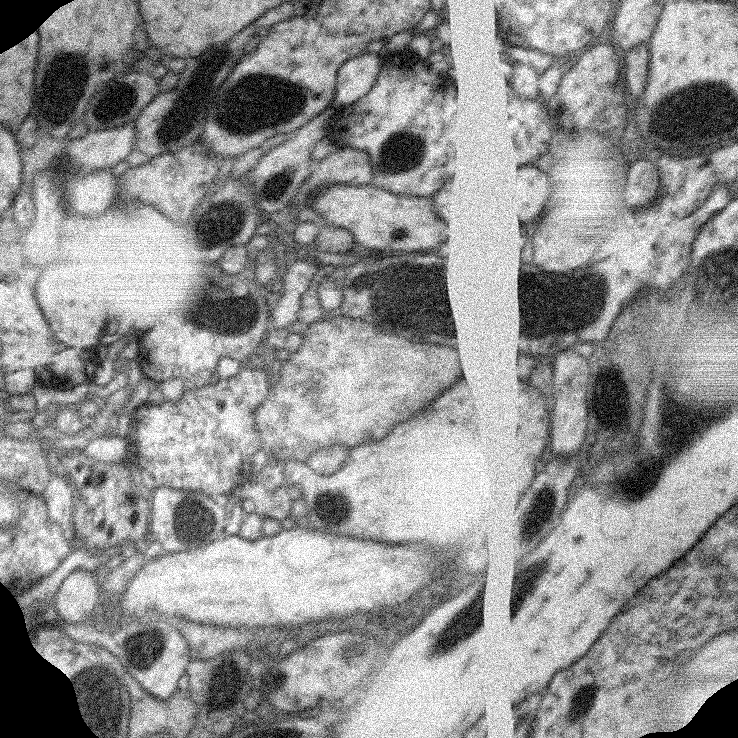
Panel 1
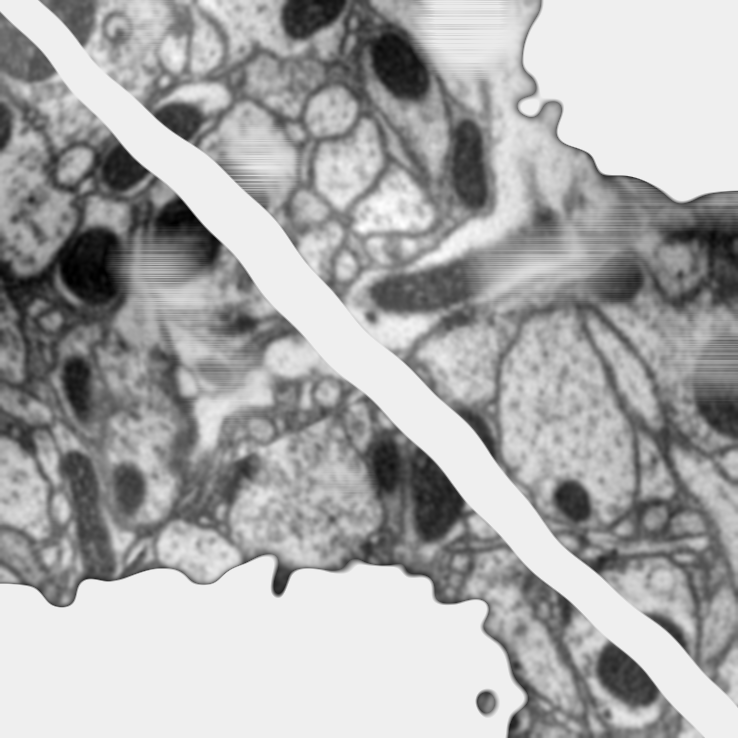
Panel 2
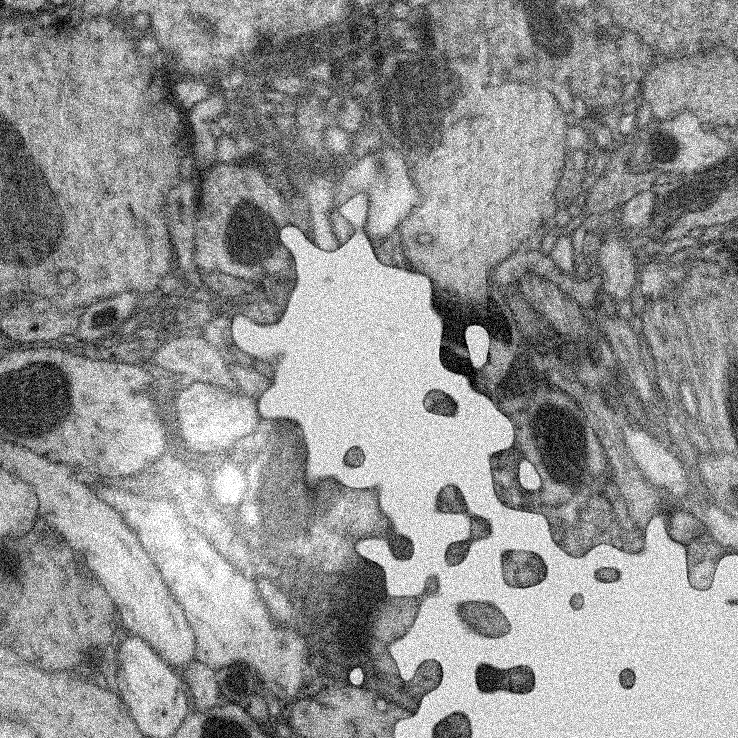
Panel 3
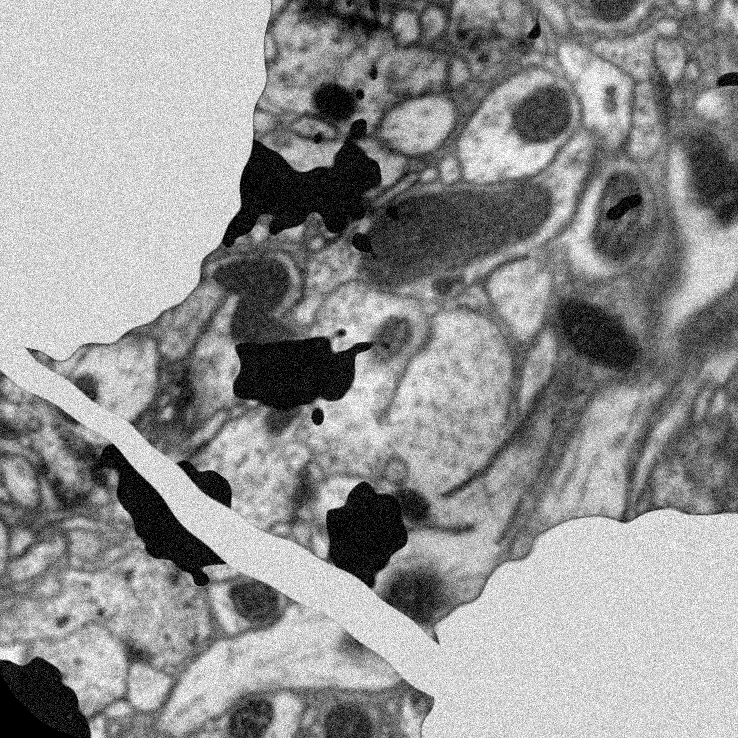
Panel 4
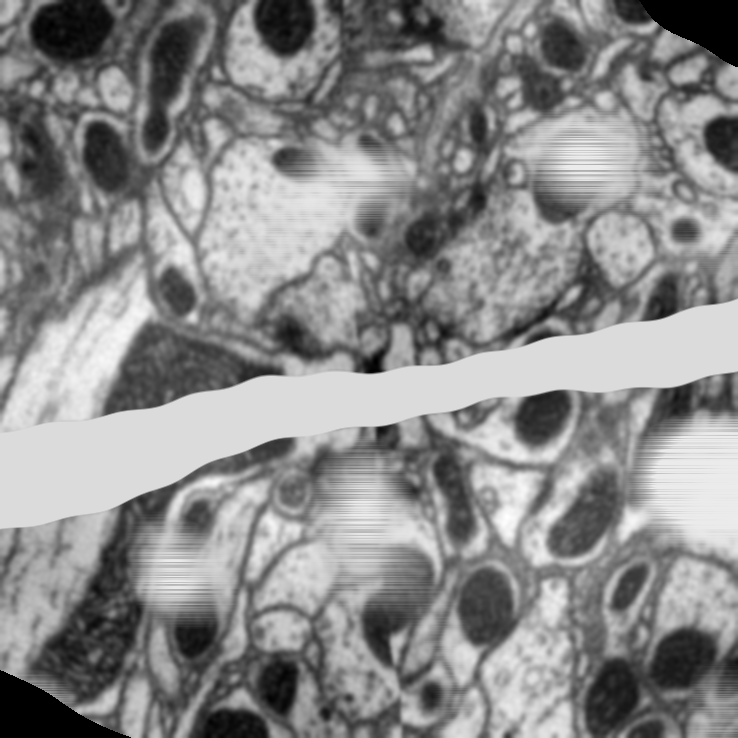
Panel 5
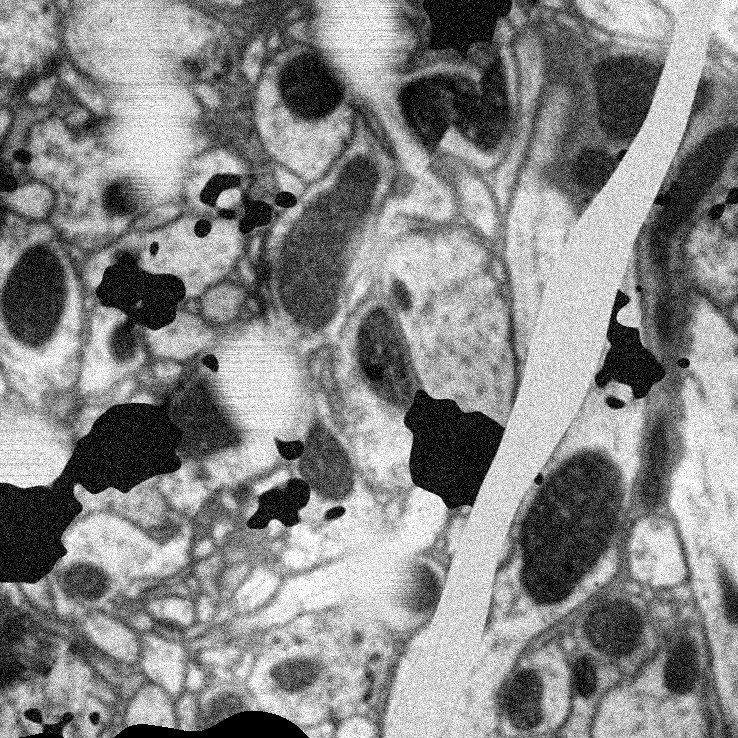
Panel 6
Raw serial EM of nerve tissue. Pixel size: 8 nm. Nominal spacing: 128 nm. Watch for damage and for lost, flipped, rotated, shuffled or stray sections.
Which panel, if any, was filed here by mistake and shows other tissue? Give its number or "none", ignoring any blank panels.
3

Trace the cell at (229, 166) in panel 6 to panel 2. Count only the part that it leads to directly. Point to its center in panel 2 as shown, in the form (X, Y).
(331, 112)

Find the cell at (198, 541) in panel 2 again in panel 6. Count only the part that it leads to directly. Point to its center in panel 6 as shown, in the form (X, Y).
(107, 563)

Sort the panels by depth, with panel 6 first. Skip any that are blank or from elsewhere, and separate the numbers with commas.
6, 4, 1, 5, 2

